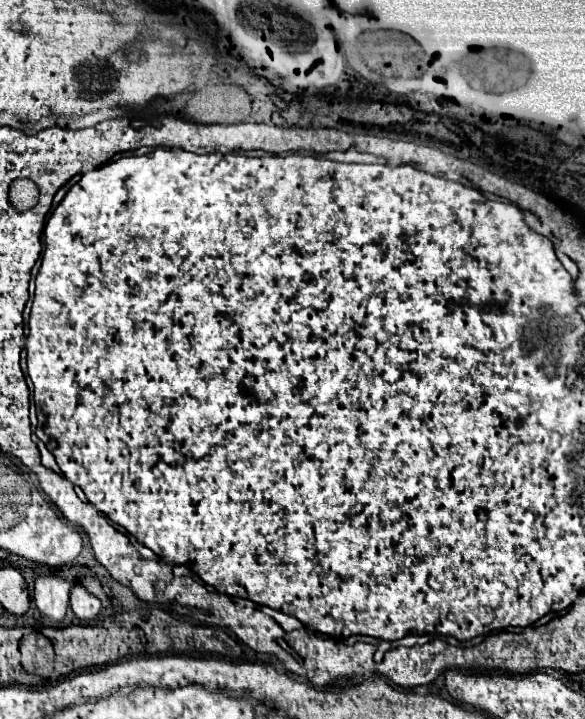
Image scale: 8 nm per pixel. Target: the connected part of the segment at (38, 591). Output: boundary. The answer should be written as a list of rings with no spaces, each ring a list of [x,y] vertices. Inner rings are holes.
[[[40,575],[36,579],[36,589],[34,589],[34,601],[40,613],[52,621],[62,621],[68,609],[70,587],[72,585],[62,577]]]

